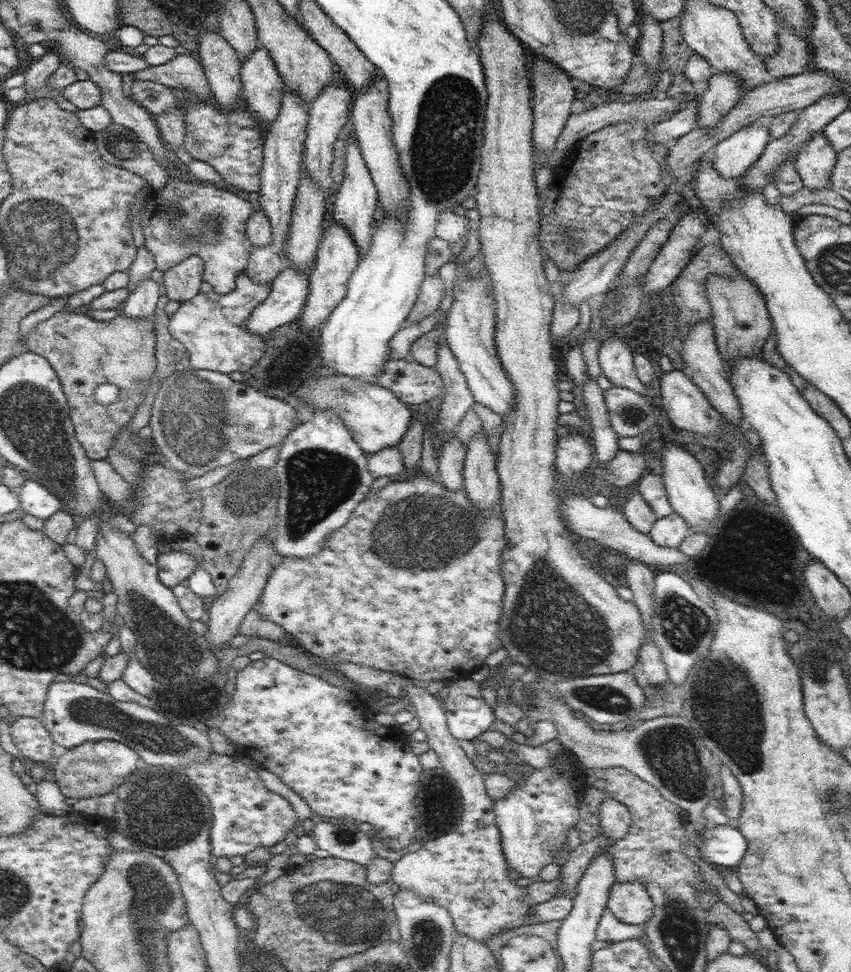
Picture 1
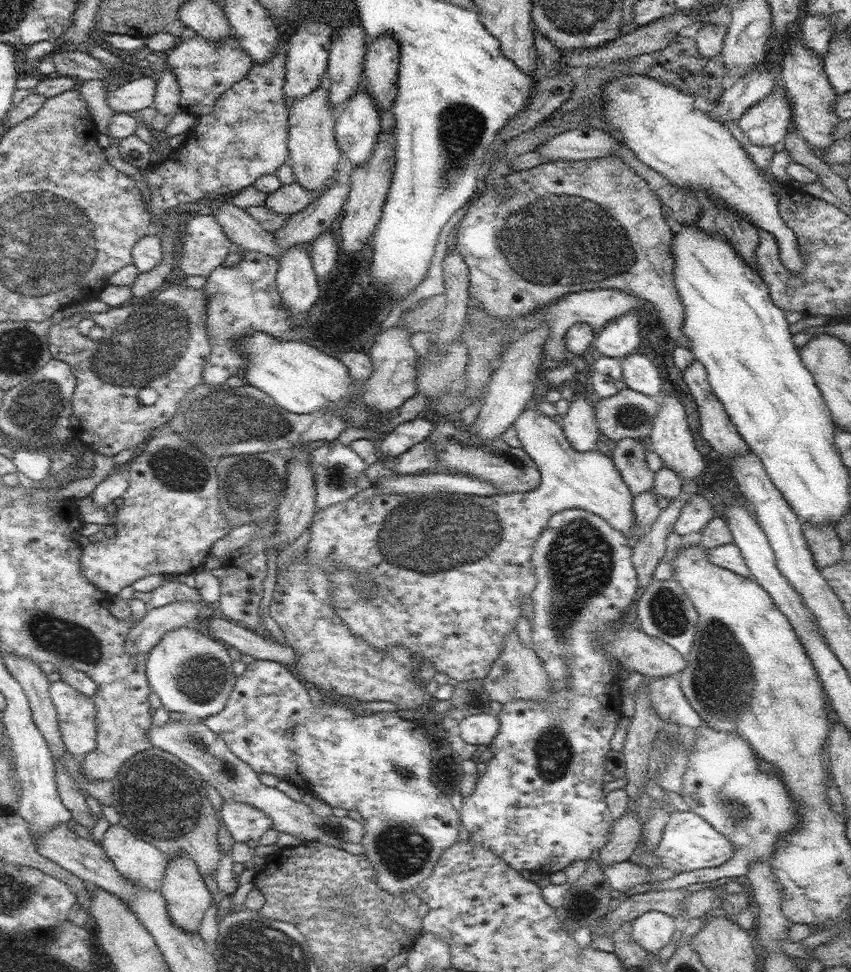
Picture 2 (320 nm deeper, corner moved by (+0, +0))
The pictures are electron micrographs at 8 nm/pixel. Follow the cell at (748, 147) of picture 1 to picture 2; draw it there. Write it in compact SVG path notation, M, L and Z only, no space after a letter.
M777 87L766 98L751 106L738 119L738 128L756 146L770 146L784 141L788 124L793 120L789 96L784 88Z

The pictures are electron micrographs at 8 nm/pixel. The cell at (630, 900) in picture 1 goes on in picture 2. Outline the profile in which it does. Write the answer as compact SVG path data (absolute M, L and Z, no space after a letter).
M645 912L633 921L633 939L648 952L657 954L673 938L678 923L668 913Z

